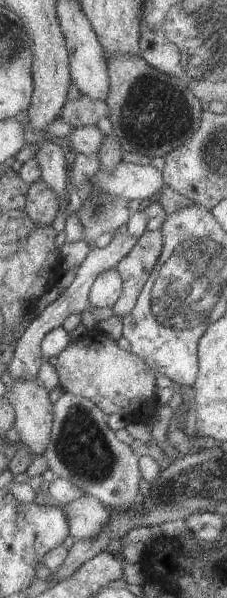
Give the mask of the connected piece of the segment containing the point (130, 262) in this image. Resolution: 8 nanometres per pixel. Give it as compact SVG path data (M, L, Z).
M145 231L137 238L137 244L121 259L116 269L122 276L122 293L112 306L120 317L131 314L143 286L157 264L163 248L161 231Z

